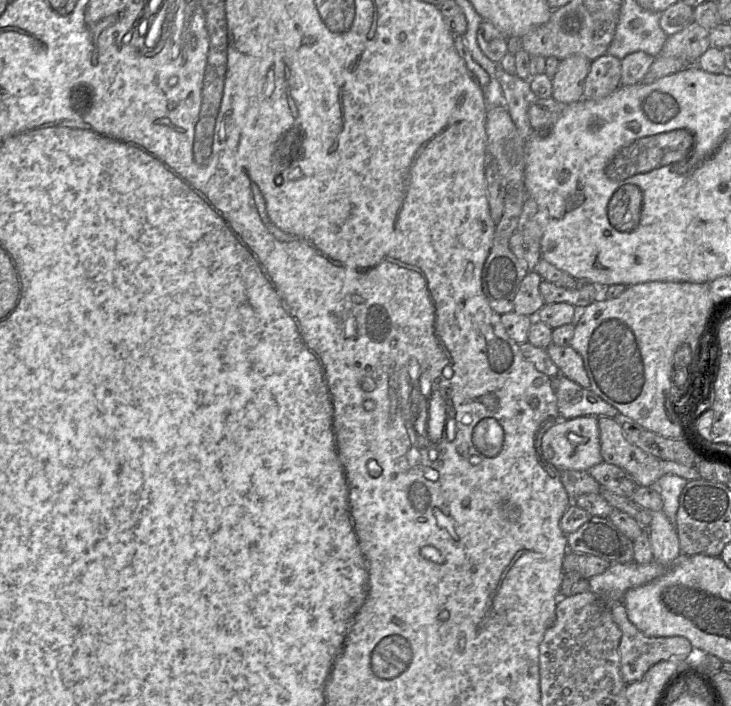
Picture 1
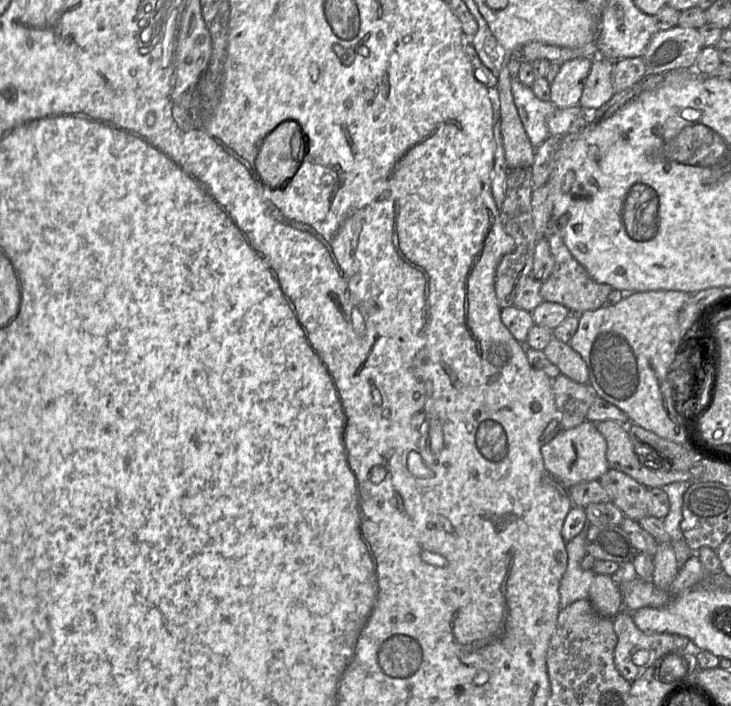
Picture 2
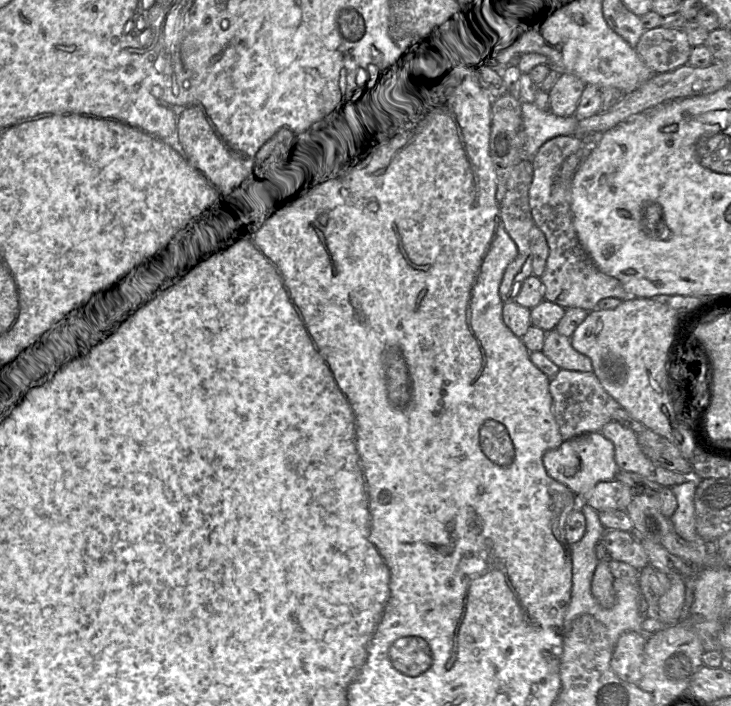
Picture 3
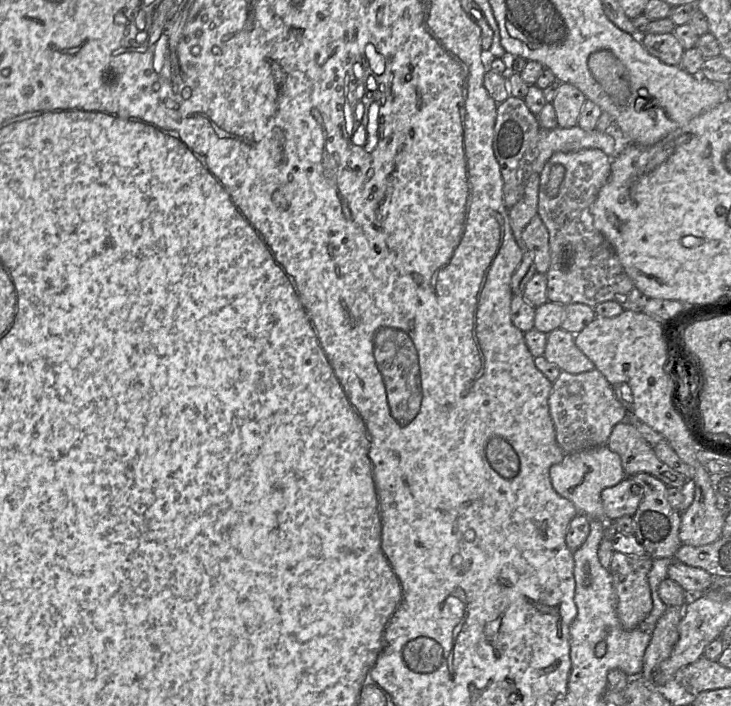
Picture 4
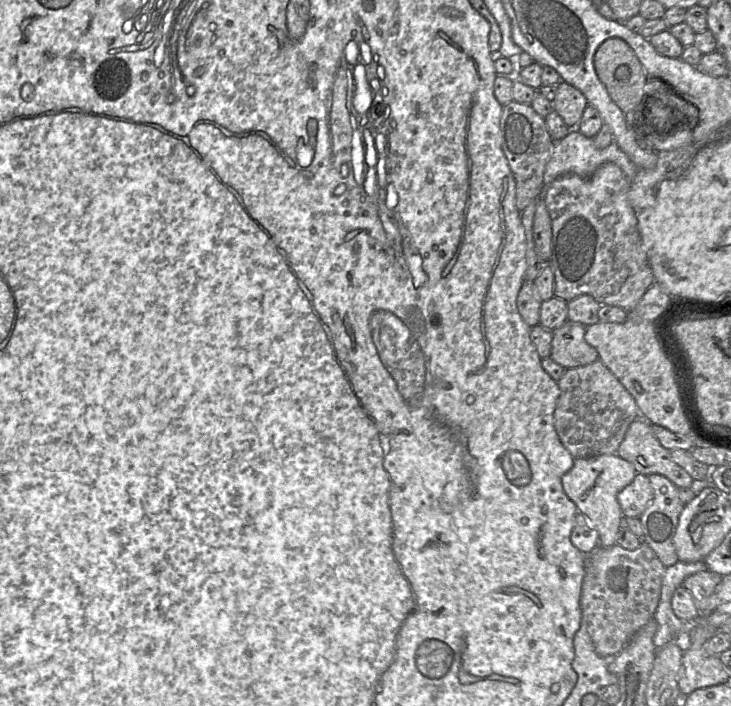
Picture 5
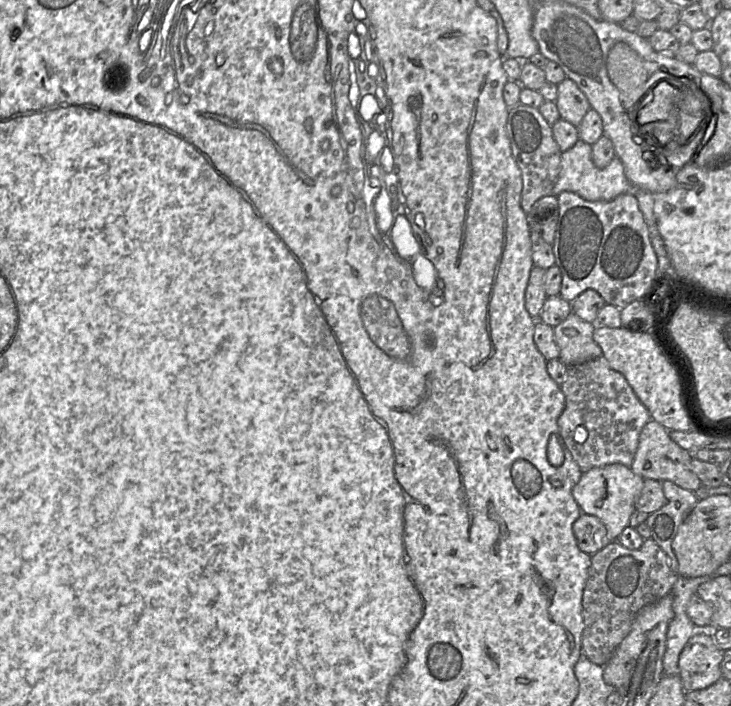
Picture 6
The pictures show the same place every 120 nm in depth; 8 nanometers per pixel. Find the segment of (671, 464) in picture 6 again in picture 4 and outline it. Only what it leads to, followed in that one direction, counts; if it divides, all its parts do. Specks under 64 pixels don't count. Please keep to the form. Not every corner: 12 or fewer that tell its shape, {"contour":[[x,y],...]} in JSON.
{"contour":[[630,421],[614,426],[607,446],[627,476],[647,473],[682,488],[684,475],[658,459]]}

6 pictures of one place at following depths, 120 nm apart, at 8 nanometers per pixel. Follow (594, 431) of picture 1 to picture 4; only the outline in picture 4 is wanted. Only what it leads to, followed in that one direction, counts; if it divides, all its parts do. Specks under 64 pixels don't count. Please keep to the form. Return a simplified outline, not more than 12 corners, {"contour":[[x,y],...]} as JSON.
{"contour":[[607,445],[550,468],[551,484],[579,513],[608,523],[601,492],[627,477]]}

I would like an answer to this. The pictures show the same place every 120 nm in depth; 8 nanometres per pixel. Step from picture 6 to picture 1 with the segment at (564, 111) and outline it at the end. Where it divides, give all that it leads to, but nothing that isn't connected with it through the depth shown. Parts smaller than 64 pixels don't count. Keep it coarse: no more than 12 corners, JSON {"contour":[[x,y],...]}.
{"contour":[[580,55],[560,61],[552,97],[568,105],[583,99],[591,62]]}

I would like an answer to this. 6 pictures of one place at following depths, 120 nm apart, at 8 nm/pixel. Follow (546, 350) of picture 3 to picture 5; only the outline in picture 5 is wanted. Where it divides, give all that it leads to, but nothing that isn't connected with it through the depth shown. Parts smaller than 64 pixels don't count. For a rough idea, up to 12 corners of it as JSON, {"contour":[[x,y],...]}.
{"contour":[[567,320],[552,331],[550,358],[565,369],[589,365],[598,352],[586,327]]}

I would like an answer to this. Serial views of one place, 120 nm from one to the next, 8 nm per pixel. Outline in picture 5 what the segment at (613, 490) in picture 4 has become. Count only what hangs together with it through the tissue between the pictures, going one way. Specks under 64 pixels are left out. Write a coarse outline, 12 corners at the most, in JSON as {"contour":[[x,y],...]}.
{"contour":[[637,473],[617,495],[623,516],[640,518],[653,500],[648,476]]}

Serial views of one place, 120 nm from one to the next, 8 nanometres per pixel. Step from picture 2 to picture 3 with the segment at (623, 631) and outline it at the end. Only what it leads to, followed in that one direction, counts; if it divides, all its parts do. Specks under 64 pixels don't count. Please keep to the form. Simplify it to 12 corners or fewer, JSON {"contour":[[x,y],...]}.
{"contour":[[628,631],[619,637],[610,666],[621,680],[641,680],[649,635]]}

